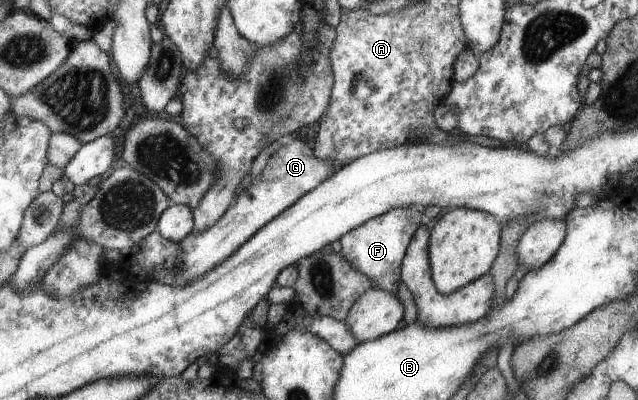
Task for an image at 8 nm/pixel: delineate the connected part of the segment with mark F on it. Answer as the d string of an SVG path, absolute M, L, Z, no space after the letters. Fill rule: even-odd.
M393 209L383 215L369 219L367 223L349 231L340 238L342 255L354 269L372 280L372 288L398 294L397 285L401 281L400 268L407 254L413 235L423 222L421 212L412 213L410 209Z

